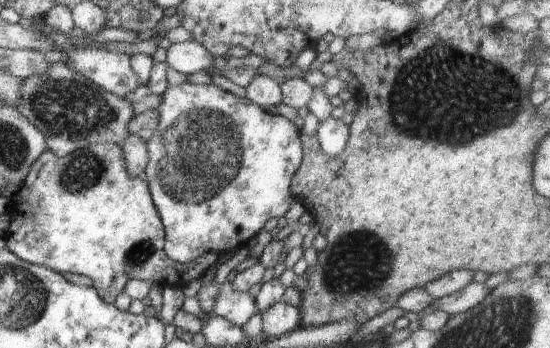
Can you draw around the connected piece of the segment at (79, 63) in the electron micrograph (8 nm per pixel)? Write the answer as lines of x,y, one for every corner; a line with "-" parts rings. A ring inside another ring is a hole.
78,47
68,56
66,67
96,83
102,91
124,98
141,86
130,65
130,56
115,51

